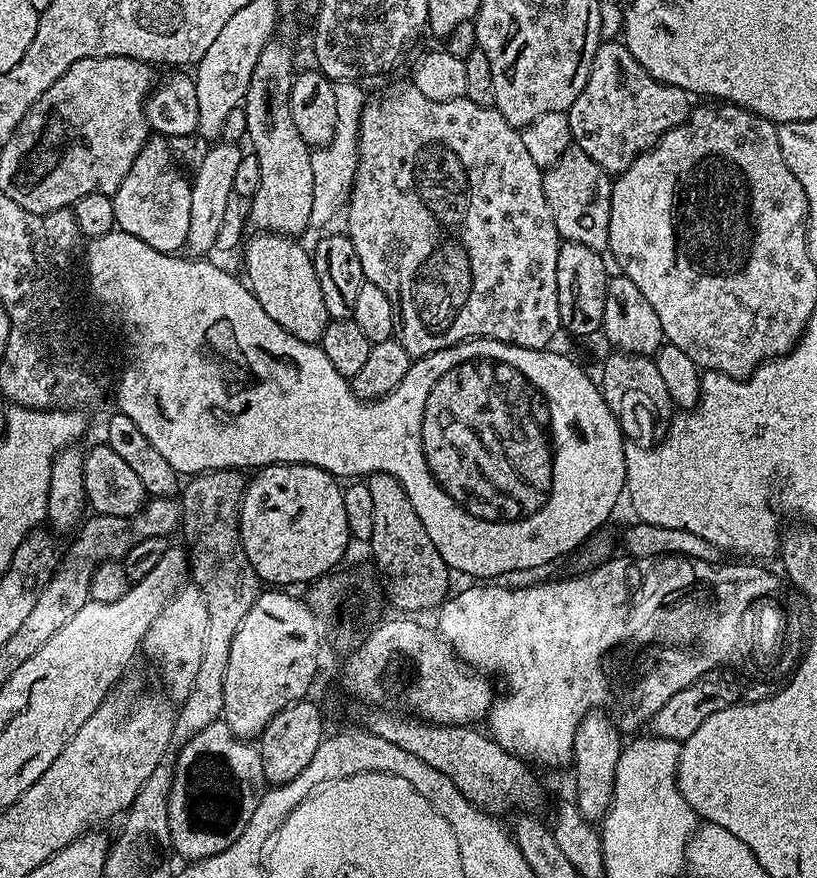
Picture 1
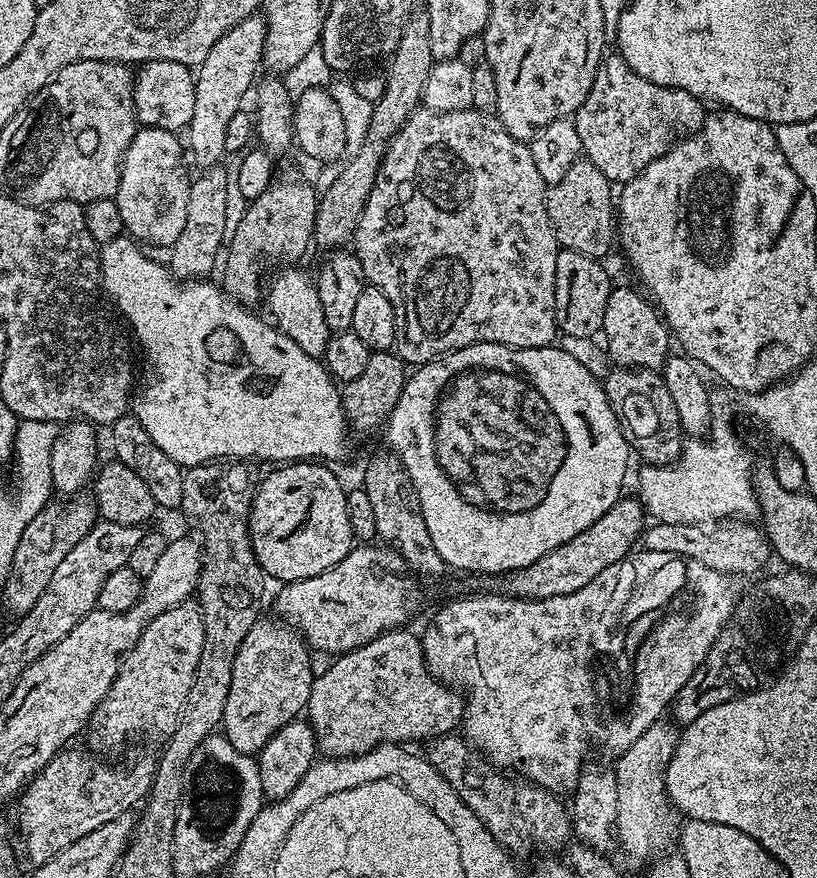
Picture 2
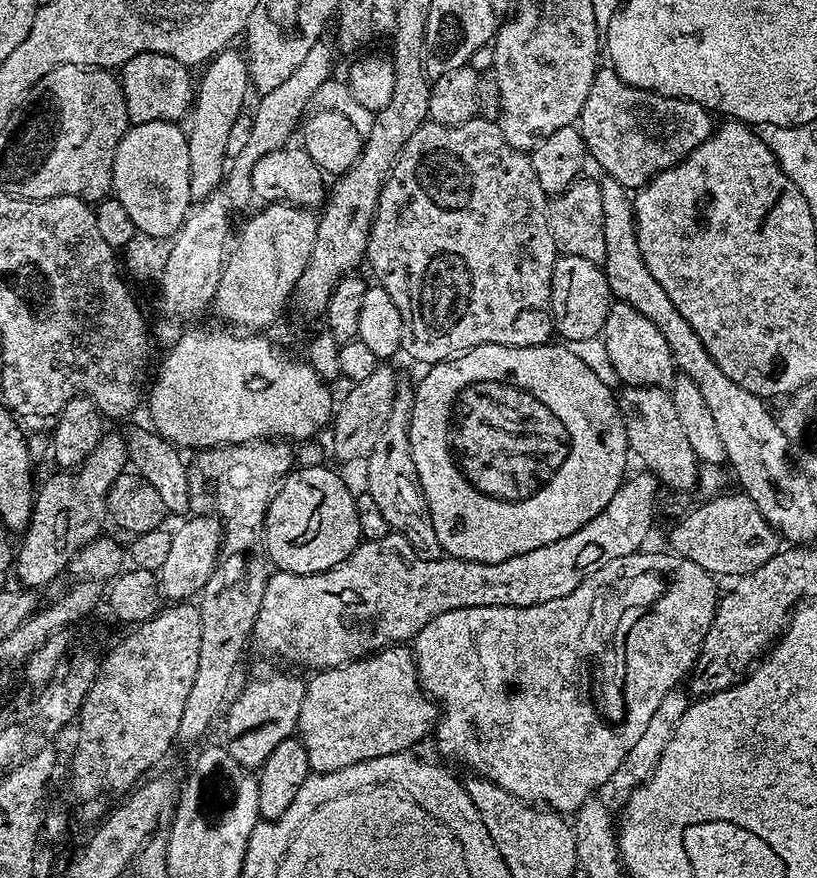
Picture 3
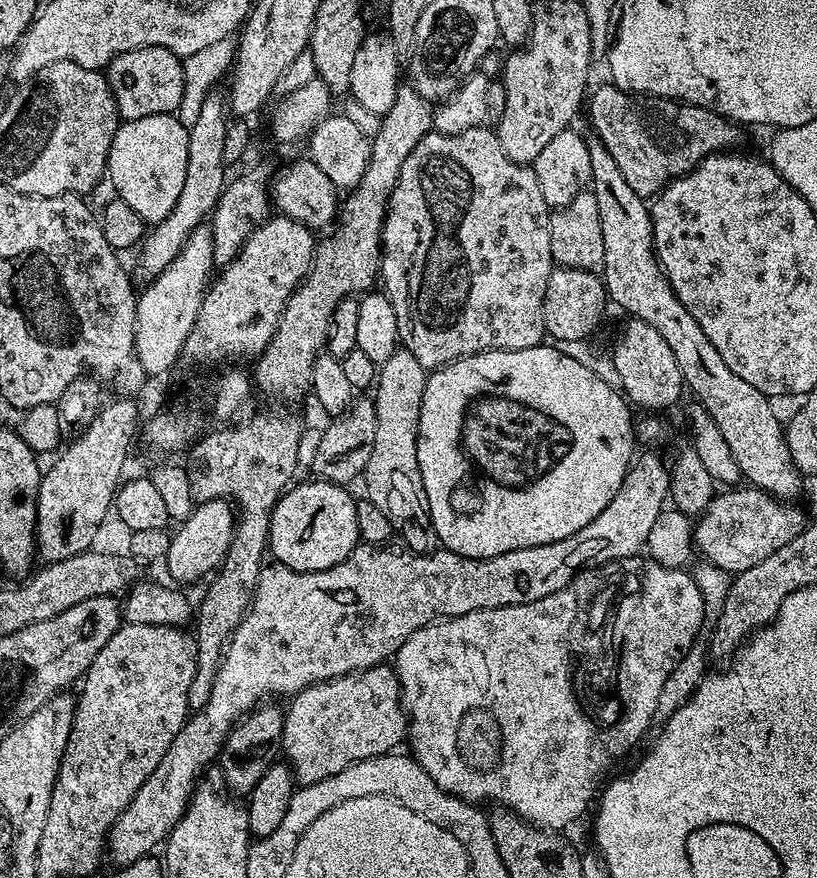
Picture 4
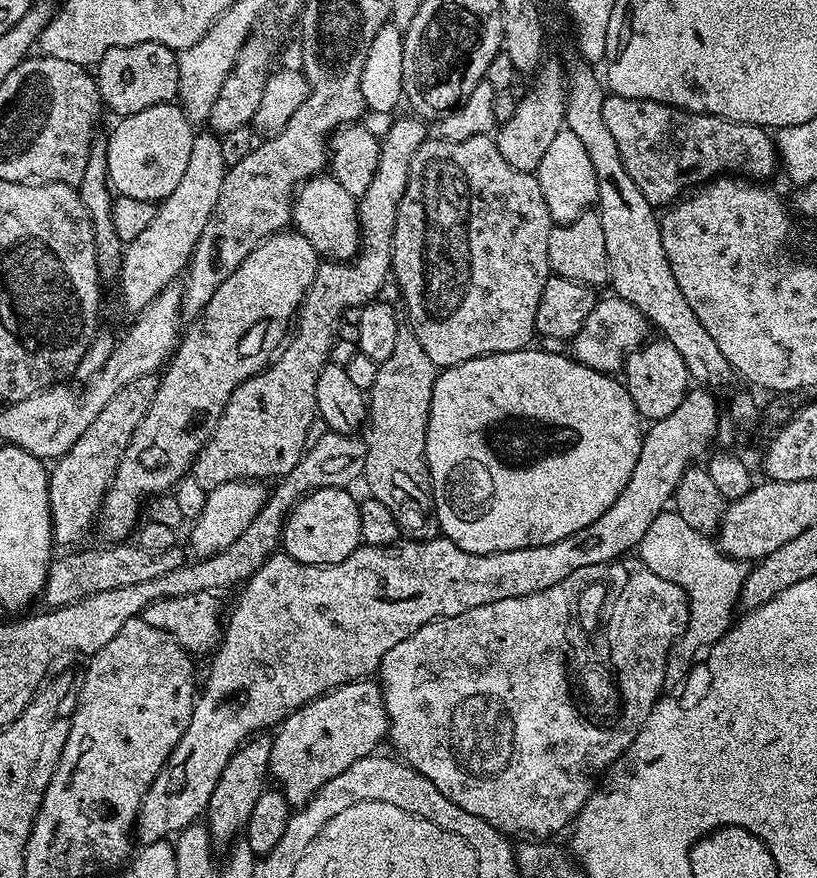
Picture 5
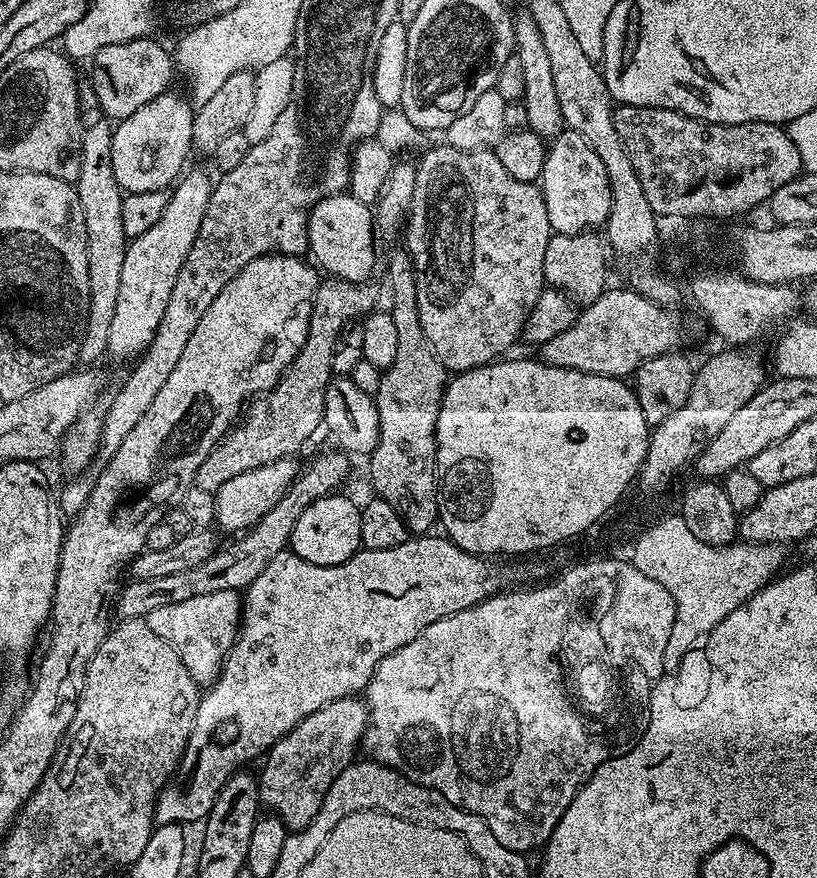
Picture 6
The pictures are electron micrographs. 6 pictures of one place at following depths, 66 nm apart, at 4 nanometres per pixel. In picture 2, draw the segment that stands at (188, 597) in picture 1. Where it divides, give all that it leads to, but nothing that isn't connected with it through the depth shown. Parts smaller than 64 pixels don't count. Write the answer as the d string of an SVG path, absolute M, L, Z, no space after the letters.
M195 599L184 600L178 606L174 606L170 610L166 610L162 614L158 614L158 618L154 618L142 630L142 638L138 638L138 642L125 654L123 660L120 661L120 669L114 678L114 682L110 686L110 690L106 694L106 698L96 708L96 712L92 715L90 721L90 732L92 728L92 744L93 749L101 748L104 752L116 752L123 746L127 740L132 740L135 736L160 736L166 738L174 730L174 726L180 717L180 711L186 706L186 694L190 694L190 686L194 686L194 674L198 670L198 658L202 658L202 642L204 641L204 623L202 622L202 614L200 613L200 605Z

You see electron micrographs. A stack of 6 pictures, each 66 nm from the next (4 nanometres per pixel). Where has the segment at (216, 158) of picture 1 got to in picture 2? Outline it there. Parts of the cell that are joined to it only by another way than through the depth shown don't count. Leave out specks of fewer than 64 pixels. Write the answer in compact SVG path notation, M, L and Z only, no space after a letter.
M213 166L205 168L188 186L186 202L186 226L182 226L182 234L178 234L178 242L170 245L172 260L170 267L180 278L204 278L216 264L216 255L221 255L225 247L226 229L226 186L229 169Z

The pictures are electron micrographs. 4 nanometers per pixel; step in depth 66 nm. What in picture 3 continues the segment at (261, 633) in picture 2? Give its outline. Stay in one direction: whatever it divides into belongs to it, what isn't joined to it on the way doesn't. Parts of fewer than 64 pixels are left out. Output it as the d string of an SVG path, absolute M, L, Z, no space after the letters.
M264 672L256 676L244 692L240 692L227 705L228 741L226 747L230 758L238 762L238 766L249 770L259 770L266 758L274 754L274 746L278 742L293 739L297 731L298 714L302 710L302 698L306 684L302 679L291 676L288 672Z

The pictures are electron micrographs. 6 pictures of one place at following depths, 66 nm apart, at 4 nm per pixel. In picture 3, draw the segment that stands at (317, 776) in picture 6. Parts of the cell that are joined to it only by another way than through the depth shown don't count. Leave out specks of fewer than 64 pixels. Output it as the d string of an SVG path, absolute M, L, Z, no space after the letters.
M393 644L391 648L384 648L380 652L373 652L371 656L363 656L360 660L355 660L349 664L343 664L337 668L326 668L315 673L316 676L311 681L307 681L304 697L302 698L302 710L298 714L298 738L306 750L308 767L312 772L329 772L330 770L342 770L342 766L354 766L354 762L366 762L370 758L382 758L382 754L398 754L415 749L415 744L419 740L424 740L433 735L436 721L438 719L438 705L432 697L424 693L420 686L420 673L416 671L416 662L412 655L411 647L404 644Z

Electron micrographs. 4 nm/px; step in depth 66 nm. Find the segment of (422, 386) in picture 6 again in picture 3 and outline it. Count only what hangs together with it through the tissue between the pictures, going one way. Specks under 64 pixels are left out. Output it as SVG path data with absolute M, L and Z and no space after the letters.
M401 383L396 389L394 406L390 410L386 430L382 430L382 438L378 438L374 450L370 450L366 457L366 465L368 464L366 491L372 495L374 502L378 502L378 510L382 510L382 518L386 518L389 529L393 533L401 532L419 559L438 560L442 555L442 549L434 534L434 522L430 518L424 492L420 489L418 470L414 466L414 454L410 454L408 415L412 412L413 391L411 383Z

